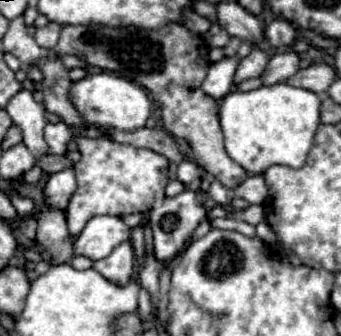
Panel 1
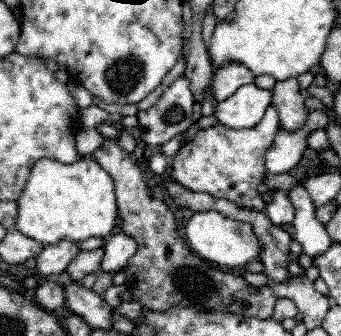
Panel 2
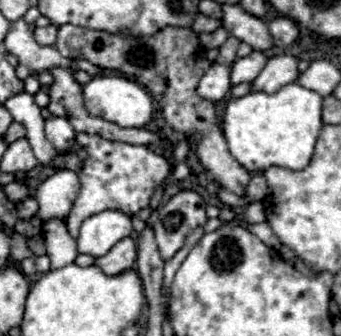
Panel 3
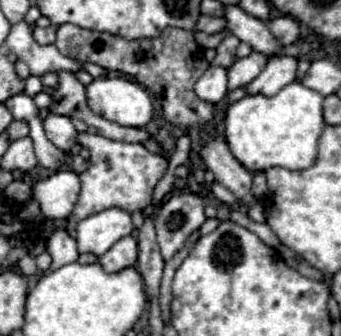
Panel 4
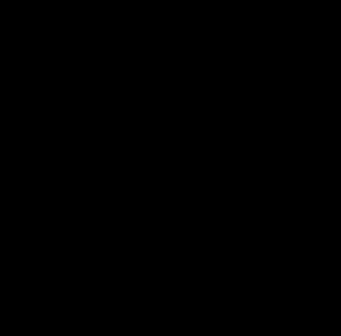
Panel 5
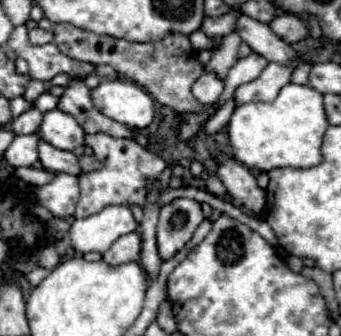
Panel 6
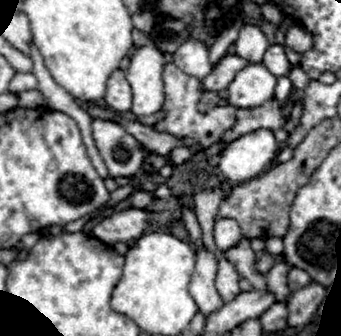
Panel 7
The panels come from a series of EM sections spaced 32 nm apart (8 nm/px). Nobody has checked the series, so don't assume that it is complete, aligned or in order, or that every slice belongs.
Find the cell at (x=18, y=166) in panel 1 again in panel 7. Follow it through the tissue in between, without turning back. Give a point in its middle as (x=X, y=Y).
(x=250, y=44)

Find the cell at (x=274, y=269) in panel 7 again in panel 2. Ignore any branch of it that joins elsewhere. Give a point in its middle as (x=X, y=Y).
(x=132, y=310)

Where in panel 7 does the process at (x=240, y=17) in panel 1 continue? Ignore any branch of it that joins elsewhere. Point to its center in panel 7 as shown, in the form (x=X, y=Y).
(x=246, y=306)

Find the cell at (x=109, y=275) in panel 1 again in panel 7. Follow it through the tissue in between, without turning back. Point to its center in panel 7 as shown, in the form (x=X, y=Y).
(x=118, y=95)

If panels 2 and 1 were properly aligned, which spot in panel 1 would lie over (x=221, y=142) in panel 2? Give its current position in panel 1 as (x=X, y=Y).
(x=122, y=198)

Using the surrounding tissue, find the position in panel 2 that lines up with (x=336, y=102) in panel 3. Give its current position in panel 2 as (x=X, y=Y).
(x=1, y=222)

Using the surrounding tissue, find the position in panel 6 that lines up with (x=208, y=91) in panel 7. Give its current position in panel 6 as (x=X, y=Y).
(x=85, y=167)

